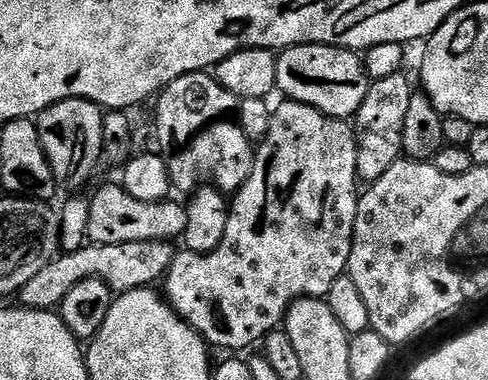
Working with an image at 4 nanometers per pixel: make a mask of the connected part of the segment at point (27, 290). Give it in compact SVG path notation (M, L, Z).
M144 241L143 243L119 243L118 245L94 245L86 243L79 251L62 252L38 271L22 287L19 294L20 304L26 309L56 310L61 300L83 279L94 277L120 295L136 289L148 289L156 286L171 267L175 256L174 246L167 241Z

